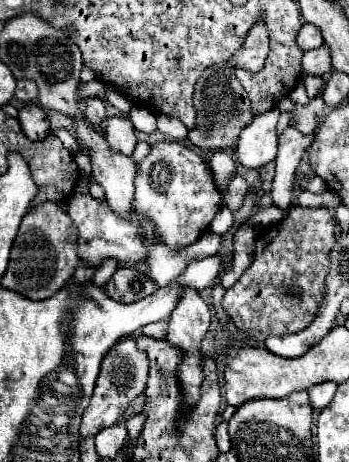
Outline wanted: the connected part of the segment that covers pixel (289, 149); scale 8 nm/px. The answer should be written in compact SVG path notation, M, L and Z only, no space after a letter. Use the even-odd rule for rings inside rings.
M288 126L278 138L278 156L276 156L276 174L272 180L272 200L274 206L284 210L284 216L294 206L294 182L298 164L304 158L306 150L312 146L314 136L302 134L294 126Z

